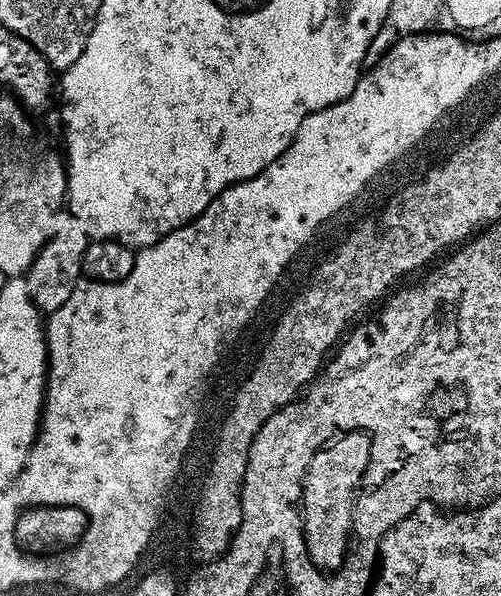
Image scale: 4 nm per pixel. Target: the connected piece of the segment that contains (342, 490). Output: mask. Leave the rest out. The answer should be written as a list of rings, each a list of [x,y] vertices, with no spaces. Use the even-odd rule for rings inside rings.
[[[364,432],[344,434],[316,453],[304,480],[300,509],[309,562],[320,571],[335,568],[347,560],[355,527],[356,501],[371,460],[372,440]],[[349,541],[349,545],[348,545]]]

